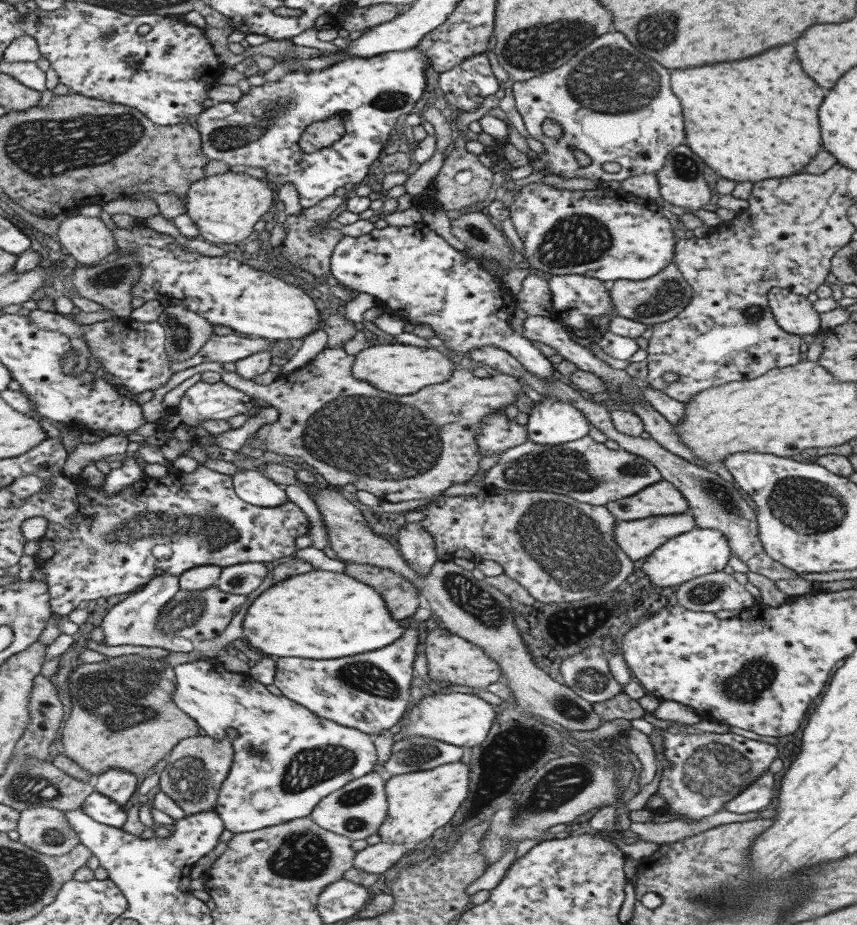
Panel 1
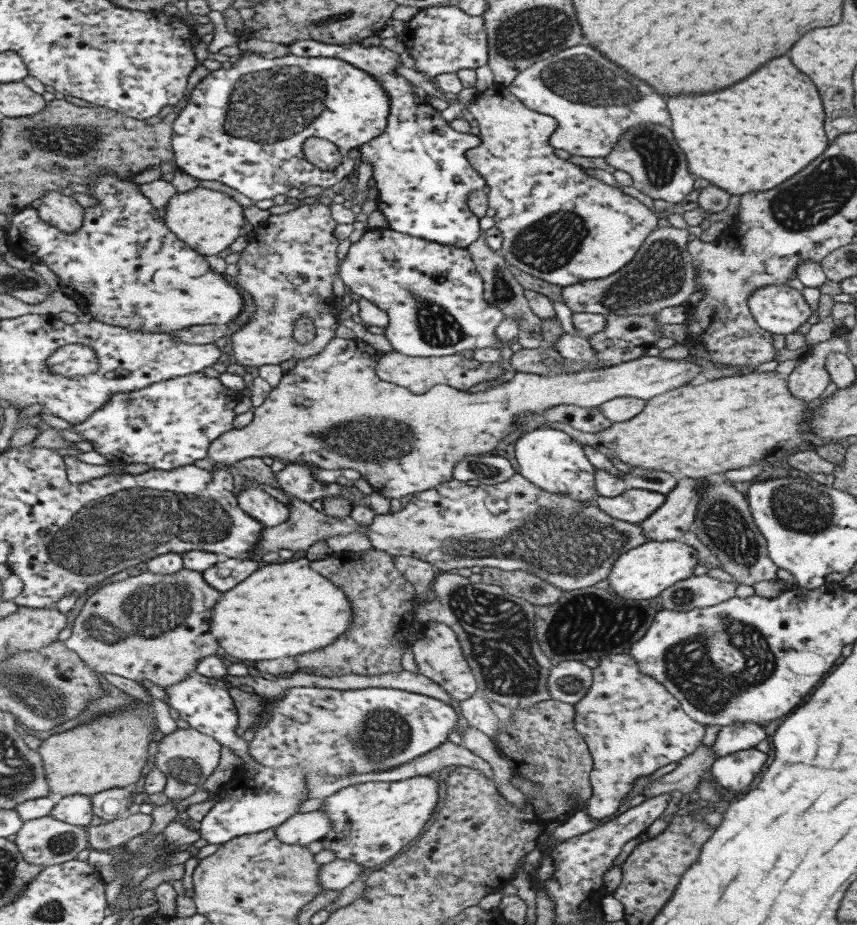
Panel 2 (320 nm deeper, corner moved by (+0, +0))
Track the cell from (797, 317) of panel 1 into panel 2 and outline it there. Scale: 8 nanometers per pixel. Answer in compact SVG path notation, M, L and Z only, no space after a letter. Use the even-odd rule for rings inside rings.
M788 285L756 288L748 296L747 306L757 326L771 335L793 333L812 315L803 295Z

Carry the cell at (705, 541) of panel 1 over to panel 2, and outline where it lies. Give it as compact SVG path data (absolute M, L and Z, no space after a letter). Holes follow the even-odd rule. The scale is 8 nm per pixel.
M682 540L647 542L621 554L615 560L606 580L609 589L623 599L649 600L657 597L665 588L671 587L671 584L689 578L697 562L697 552Z

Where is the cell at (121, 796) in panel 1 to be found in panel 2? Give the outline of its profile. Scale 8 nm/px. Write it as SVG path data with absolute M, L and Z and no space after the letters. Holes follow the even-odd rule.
M130 787L115 788L100 792L92 797L94 813L105 822L115 821L128 814L127 808L132 804Z

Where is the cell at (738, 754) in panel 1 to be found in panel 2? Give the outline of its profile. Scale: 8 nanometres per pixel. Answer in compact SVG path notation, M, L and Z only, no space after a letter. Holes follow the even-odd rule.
M731 723L721 726L710 749L716 758L737 751L750 749L765 738L765 733L759 723Z

